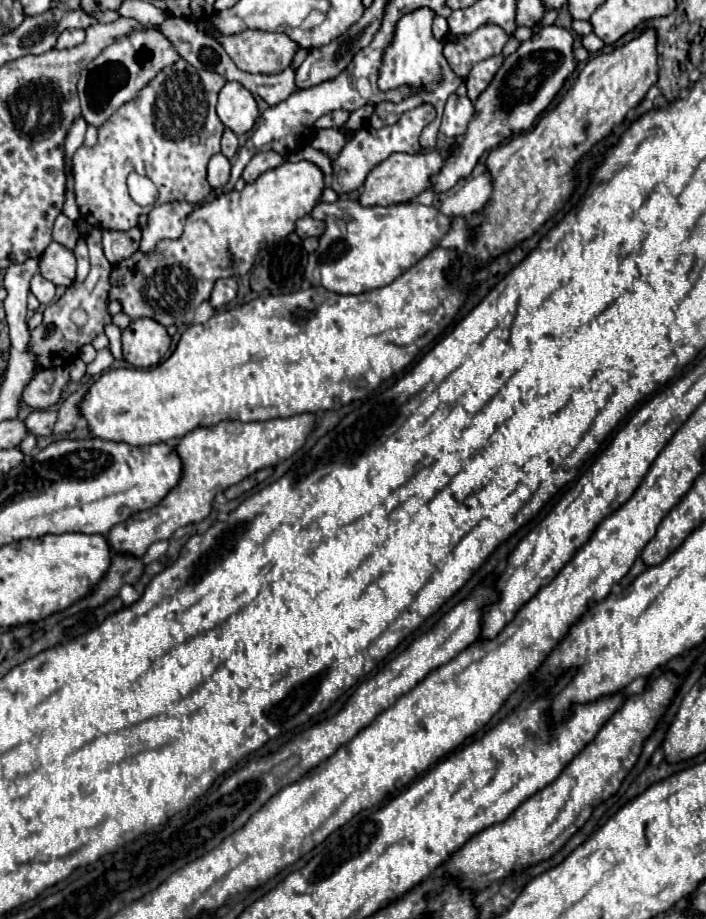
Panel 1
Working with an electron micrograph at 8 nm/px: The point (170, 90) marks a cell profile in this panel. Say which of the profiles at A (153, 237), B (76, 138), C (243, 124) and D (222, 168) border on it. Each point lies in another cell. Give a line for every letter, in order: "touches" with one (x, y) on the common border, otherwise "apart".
A: touches (176, 200)
B: touches (72, 156)
C: touches (216, 104)
D: touches (206, 171)

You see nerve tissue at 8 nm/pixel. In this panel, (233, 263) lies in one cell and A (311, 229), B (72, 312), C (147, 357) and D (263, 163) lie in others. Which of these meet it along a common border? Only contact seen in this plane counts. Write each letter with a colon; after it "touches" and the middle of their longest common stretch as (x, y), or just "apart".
A: touches (297, 220)
B: touches (108, 282)
C: touches (150, 318)
D: touches (266, 170)

